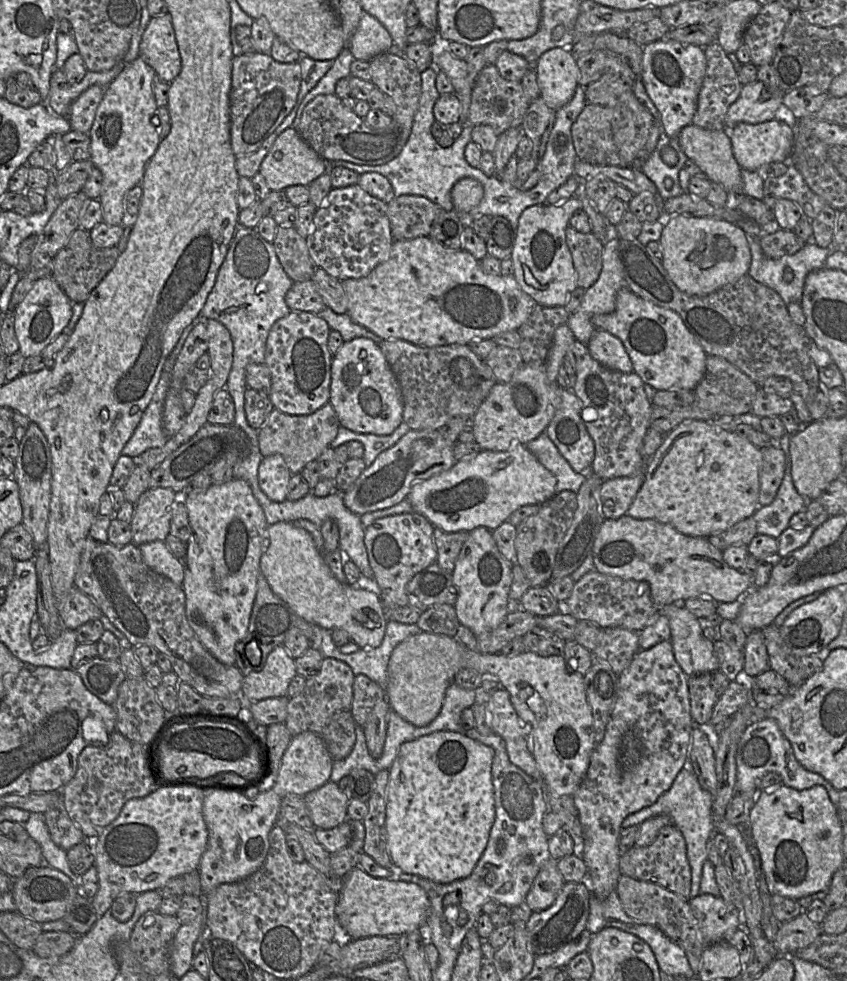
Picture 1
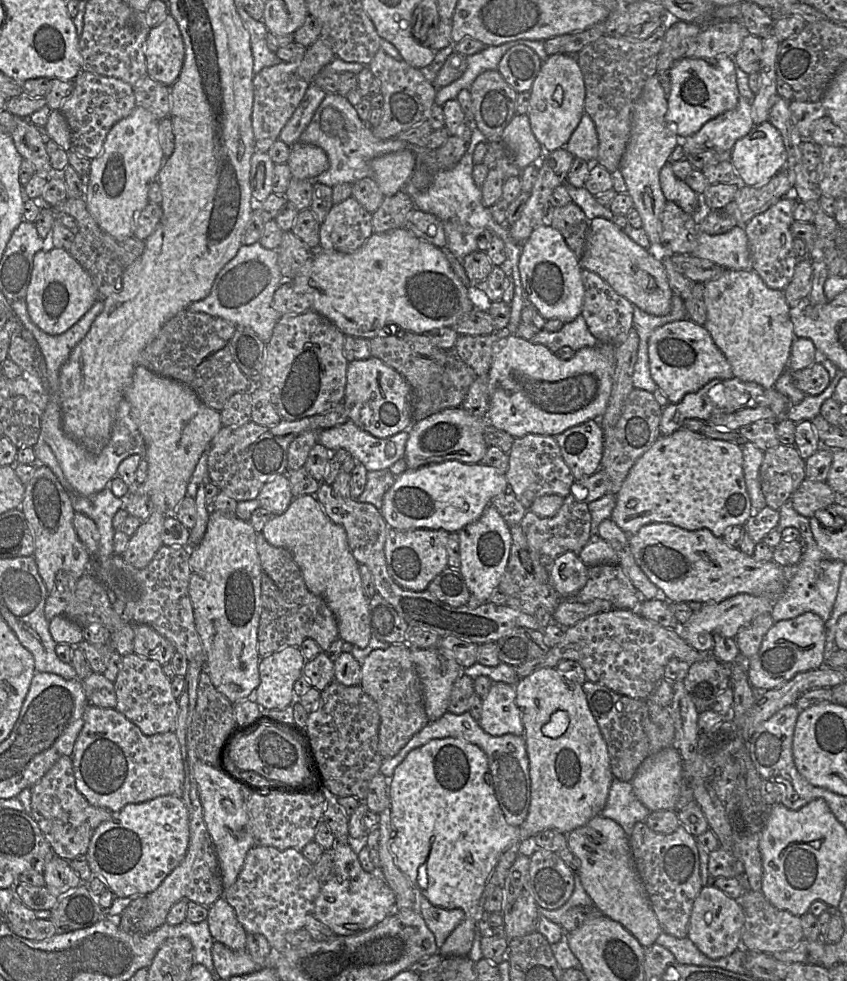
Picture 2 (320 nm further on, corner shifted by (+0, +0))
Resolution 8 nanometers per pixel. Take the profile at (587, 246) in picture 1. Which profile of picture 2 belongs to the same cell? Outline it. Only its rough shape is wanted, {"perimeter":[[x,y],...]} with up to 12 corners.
{"perimeter":[[574,202],[550,206],[543,224],[557,229],[580,259],[589,220]]}

